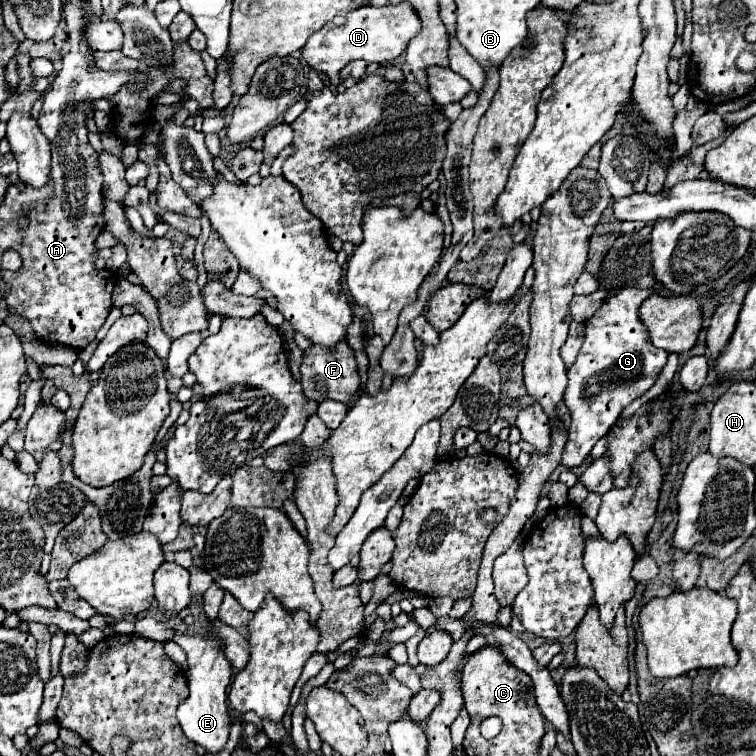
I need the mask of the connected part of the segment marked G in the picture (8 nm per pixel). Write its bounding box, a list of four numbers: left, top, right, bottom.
[562,286,668,468]

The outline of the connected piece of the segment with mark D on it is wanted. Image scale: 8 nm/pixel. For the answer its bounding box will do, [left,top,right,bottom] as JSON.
[302,4,420,84]

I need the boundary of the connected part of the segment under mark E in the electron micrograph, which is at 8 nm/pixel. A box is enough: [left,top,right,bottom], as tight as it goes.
[176,632,232,752]

